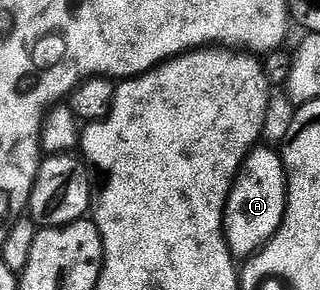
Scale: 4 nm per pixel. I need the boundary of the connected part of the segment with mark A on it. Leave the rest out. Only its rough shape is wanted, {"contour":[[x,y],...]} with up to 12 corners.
{"contour":[[255,146],[226,202],[226,244],[257,255],[286,212],[286,167]]}

